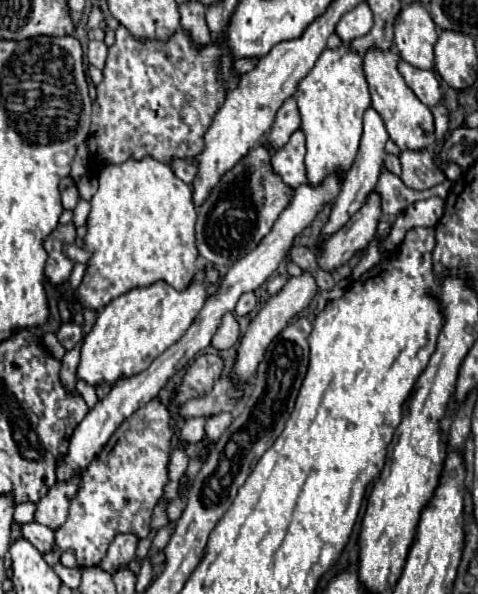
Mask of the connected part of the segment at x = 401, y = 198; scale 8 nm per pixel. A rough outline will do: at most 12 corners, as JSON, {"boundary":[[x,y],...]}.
{"boundary":[[381,168],[375,192],[383,214],[399,214],[433,192],[413,192],[399,176]]}

